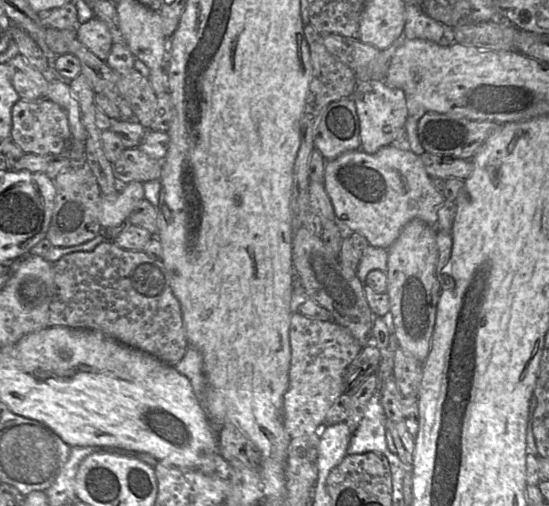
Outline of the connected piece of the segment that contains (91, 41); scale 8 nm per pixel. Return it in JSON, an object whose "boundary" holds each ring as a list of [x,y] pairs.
{"boundary":[[[97,17],[91,18],[77,27],[77,38],[94,55],[106,61],[113,45],[106,23]]]}

